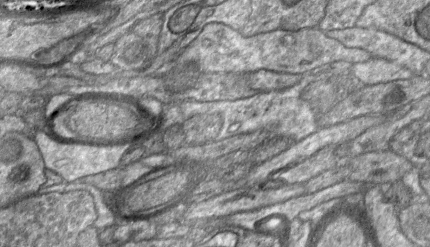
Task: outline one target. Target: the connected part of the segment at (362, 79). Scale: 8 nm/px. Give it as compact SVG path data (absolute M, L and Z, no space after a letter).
M371 58L368 61L352 64L351 76L359 85L375 85L395 80L409 79L413 72L392 61Z

